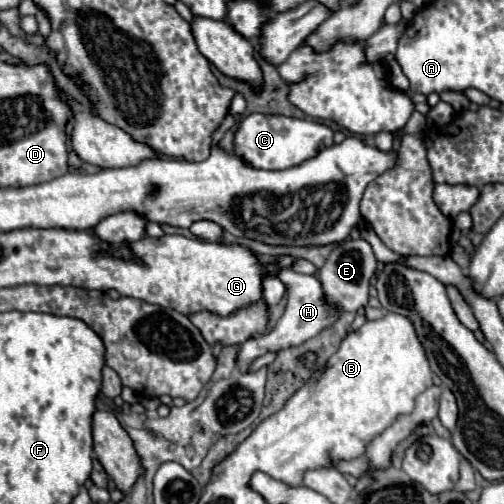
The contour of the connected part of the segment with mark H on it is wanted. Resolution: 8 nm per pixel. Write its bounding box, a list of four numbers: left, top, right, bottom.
[238,269,340,371]

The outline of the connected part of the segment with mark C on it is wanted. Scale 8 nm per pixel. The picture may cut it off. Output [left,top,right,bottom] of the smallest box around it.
[232,113,334,169]

